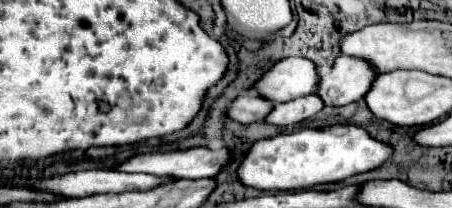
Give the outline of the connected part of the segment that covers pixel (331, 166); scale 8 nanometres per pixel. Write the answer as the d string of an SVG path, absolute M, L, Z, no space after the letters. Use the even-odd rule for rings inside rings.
M335 124L319 130L305 128L293 134L279 134L275 138L261 140L261 144L253 144L237 172L243 184L257 190L303 190L375 170L393 158L393 152L395 150L389 144L371 138L361 126Z

